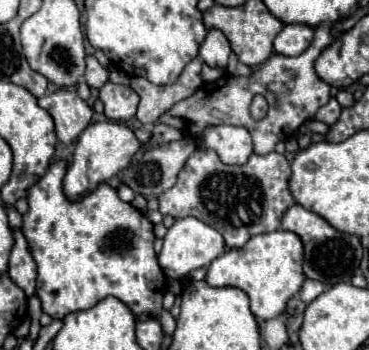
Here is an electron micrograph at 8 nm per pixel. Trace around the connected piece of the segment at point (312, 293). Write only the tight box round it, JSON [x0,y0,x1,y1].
[298,279,326,303]

